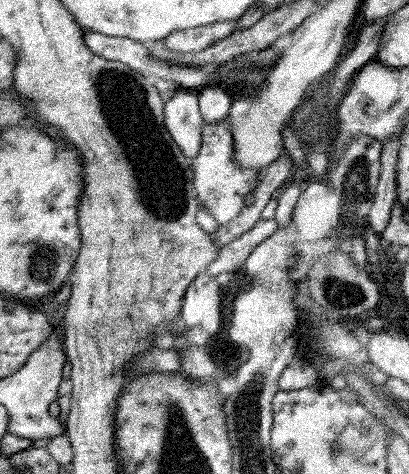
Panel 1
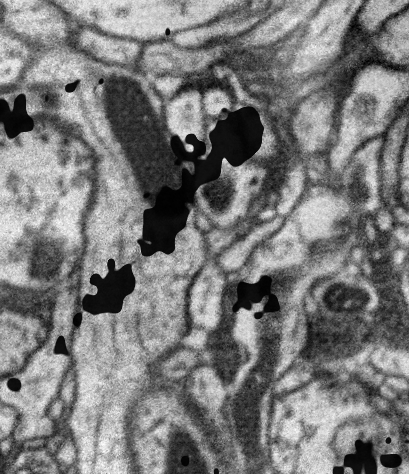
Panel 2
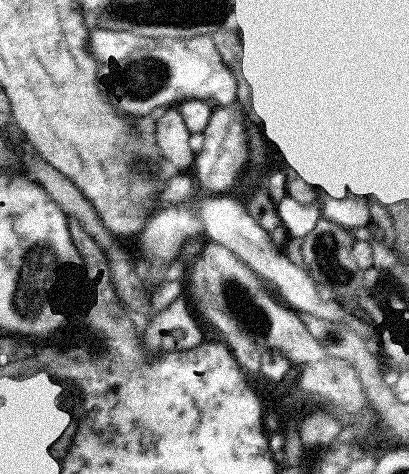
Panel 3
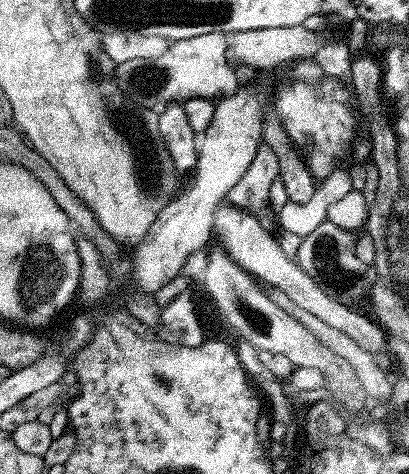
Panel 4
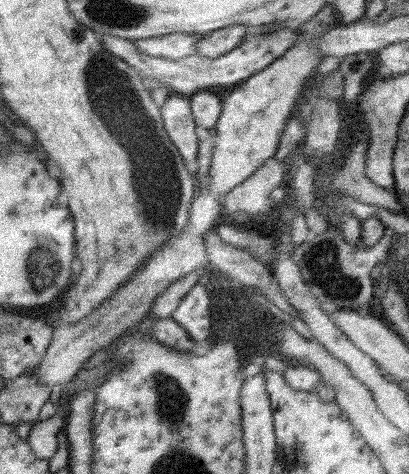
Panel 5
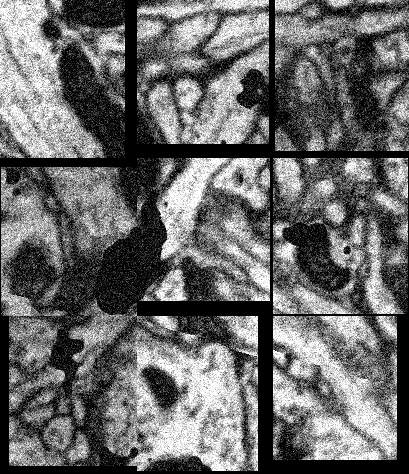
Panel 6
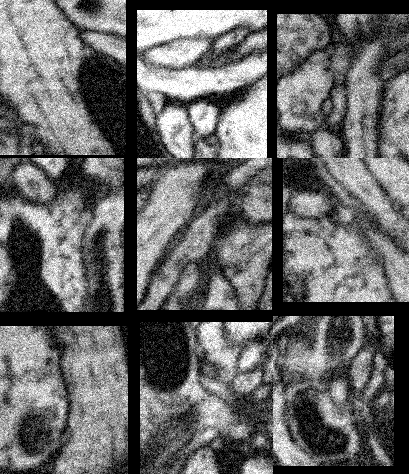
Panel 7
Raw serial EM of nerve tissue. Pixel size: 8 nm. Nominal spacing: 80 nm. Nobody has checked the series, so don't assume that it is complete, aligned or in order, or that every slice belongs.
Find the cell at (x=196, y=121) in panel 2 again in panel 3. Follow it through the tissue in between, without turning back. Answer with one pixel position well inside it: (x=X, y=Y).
(x=173, y=137)

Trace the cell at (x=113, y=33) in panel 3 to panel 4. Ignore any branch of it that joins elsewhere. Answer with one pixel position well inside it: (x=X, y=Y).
(x=120, y=48)

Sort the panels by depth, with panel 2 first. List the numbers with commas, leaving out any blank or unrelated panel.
2, 1, 7, 5, 6, 4, 3

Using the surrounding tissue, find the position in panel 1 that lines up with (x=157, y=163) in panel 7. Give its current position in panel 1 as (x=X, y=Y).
(x=295, y=11)

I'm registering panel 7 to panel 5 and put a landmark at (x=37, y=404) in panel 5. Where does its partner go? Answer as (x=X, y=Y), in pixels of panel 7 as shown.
(x=313, y=102)

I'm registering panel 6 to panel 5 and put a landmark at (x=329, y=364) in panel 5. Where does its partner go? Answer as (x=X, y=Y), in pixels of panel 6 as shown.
(x=306, y=346)

